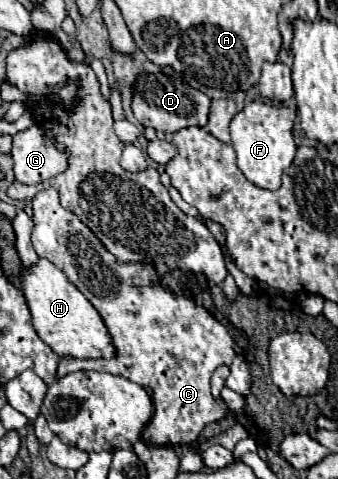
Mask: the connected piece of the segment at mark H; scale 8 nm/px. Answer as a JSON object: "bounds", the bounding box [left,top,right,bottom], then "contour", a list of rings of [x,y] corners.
{"bounds":[23,259,115,359],"contour":[[[39,259],[37,265],[23,271],[23,293],[33,315],[33,327],[37,335],[61,357],[73,359],[111,359],[115,357],[115,345],[111,335],[97,313],[97,309],[85,299],[85,295],[69,283],[65,273],[47,259]]]}

